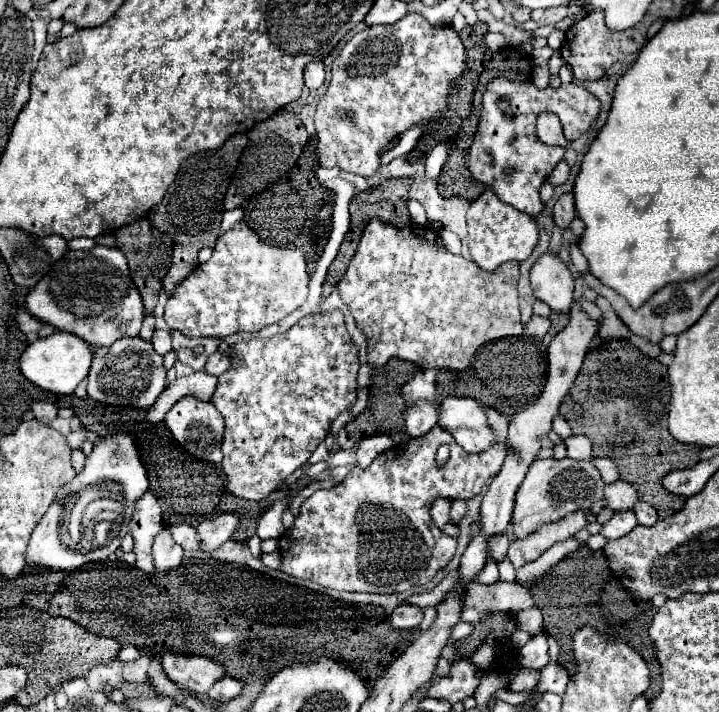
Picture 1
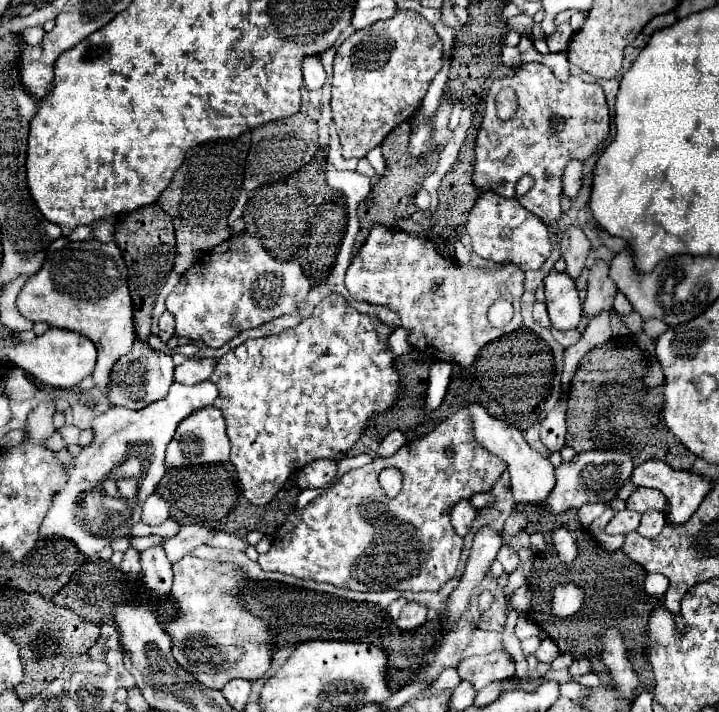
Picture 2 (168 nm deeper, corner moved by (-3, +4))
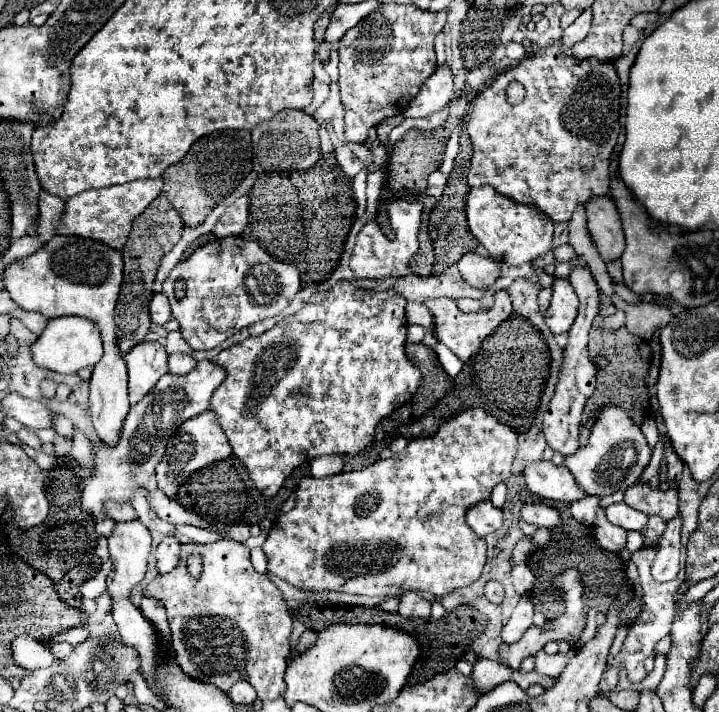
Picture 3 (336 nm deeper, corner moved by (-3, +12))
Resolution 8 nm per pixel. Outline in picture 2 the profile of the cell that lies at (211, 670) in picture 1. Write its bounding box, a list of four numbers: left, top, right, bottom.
[166,554,272,690]

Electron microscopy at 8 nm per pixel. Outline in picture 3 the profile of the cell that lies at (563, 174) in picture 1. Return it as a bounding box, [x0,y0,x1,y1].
[586,196,624,258]

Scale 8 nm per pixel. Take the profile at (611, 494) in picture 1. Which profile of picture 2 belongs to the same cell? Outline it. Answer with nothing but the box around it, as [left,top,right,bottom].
[626,486,668,512]

